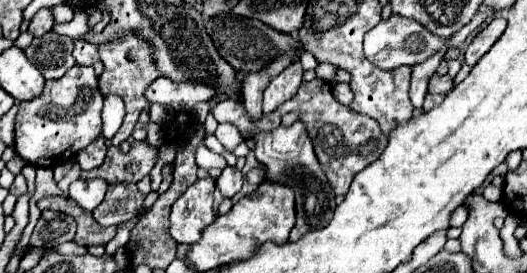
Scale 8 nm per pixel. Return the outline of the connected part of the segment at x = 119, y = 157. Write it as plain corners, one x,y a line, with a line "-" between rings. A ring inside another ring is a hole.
135,142
131,152
127,152
127,154
123,154
119,148
111,146
107,150
105,162
99,168
93,168
89,172
81,172
81,178
83,180
101,178
107,184
139,182
155,166
157,154
159,154
157,148
149,146
147,142

